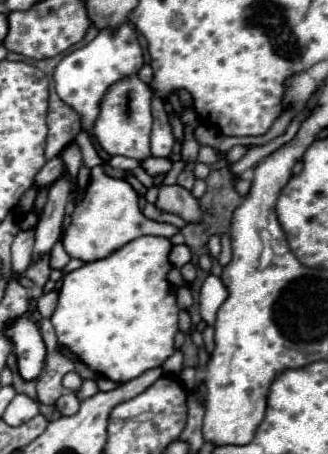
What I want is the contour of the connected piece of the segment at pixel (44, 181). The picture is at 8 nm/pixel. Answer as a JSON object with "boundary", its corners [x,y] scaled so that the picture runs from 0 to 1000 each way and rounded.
{"boundary":[[[171,341],[171,346],[152,350],[152,355],[128,368],[128,377],[110,385],[110,407],[122,407],[122,412],[152,407],[159,399],[171,399],[171,394],[189,385],[189,377],[195,377],[195,355],[189,355],[183,341]]]}

